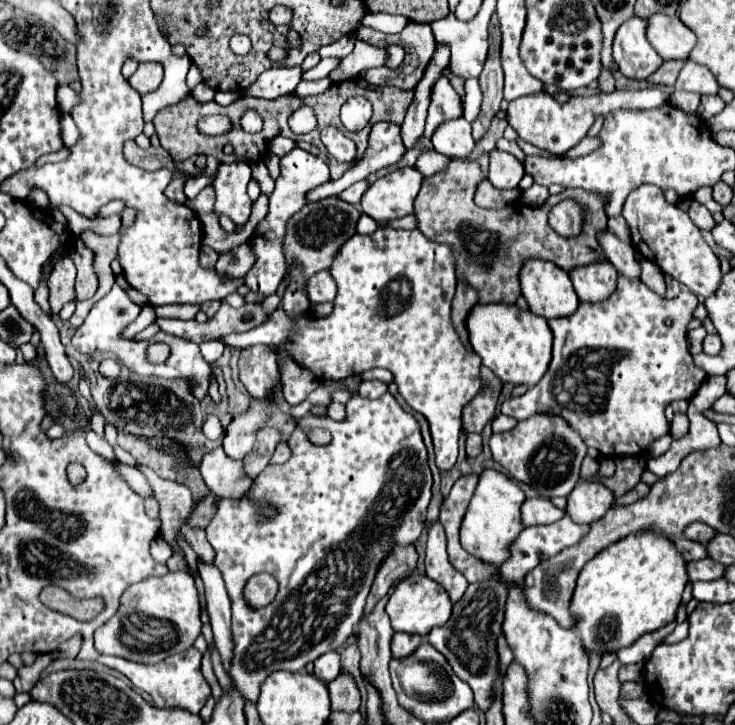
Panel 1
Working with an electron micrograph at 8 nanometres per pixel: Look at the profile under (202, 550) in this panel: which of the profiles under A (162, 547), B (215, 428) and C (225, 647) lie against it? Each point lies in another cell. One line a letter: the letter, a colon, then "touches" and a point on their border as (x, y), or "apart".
A: apart
B: apart
C: touches (205, 561)

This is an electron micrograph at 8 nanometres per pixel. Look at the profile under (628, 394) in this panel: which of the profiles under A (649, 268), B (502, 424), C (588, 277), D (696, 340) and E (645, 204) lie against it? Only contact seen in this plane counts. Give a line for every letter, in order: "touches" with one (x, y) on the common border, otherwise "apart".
A: touches (651, 289)
B: touches (509, 415)
C: touches (606, 298)
D: touches (687, 346)
E: touches (691, 291)

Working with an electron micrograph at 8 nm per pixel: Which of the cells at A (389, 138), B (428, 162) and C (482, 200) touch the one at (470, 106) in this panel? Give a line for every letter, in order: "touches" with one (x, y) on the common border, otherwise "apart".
A: apart
B: apart
C: apart

